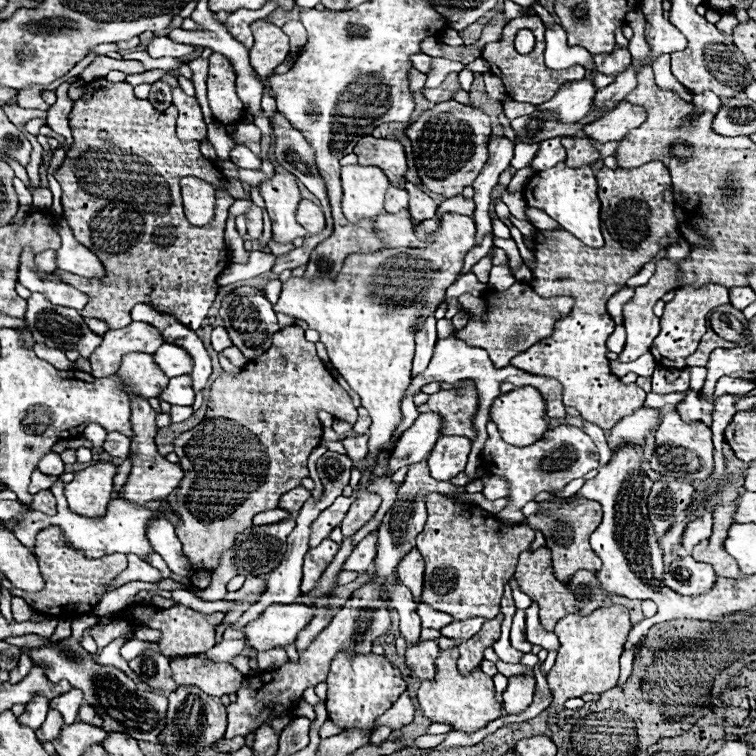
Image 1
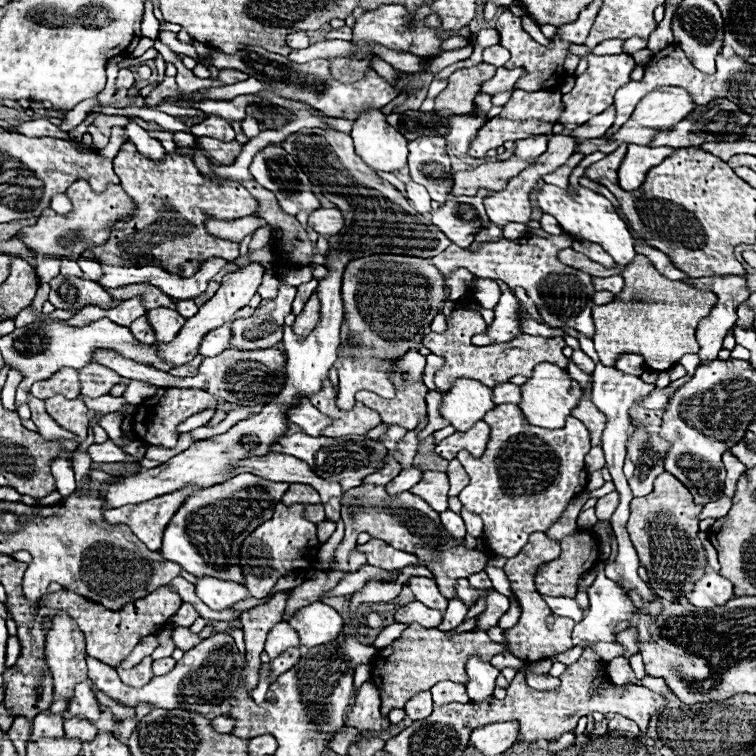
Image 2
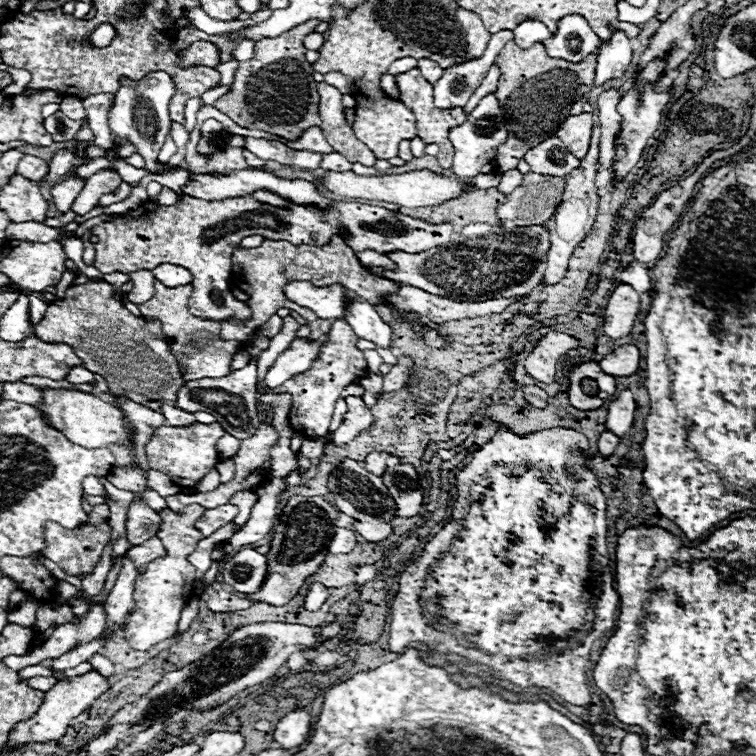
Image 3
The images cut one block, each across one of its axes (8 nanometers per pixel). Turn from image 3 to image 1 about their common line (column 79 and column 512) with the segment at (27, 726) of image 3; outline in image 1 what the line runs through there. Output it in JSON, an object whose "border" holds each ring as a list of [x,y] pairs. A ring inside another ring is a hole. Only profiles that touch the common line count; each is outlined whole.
{"border":[[[510,676],[508,678],[508,688],[502,694],[506,714],[520,714],[532,704],[534,684],[536,680],[532,676]]]}

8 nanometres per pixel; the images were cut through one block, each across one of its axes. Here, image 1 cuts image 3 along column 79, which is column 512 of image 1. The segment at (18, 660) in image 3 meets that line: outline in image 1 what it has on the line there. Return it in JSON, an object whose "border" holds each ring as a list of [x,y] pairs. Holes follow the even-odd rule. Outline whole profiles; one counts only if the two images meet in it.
{"border":[[[516,610],[516,614],[514,614],[510,640],[512,640],[512,646],[520,652],[530,652],[532,650],[532,644],[526,640],[526,634],[524,634],[524,612],[522,610]]]}

